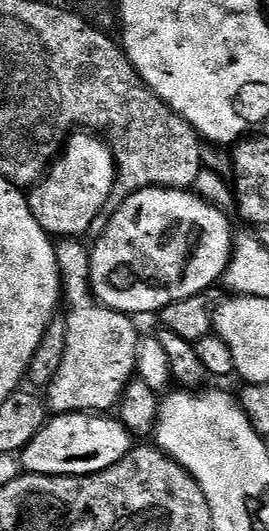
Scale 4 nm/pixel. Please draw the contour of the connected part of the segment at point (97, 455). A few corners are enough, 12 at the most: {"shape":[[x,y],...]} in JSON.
{"shape":[[117,403],[77,404],[20,452],[29,475],[87,476],[130,455]]}

